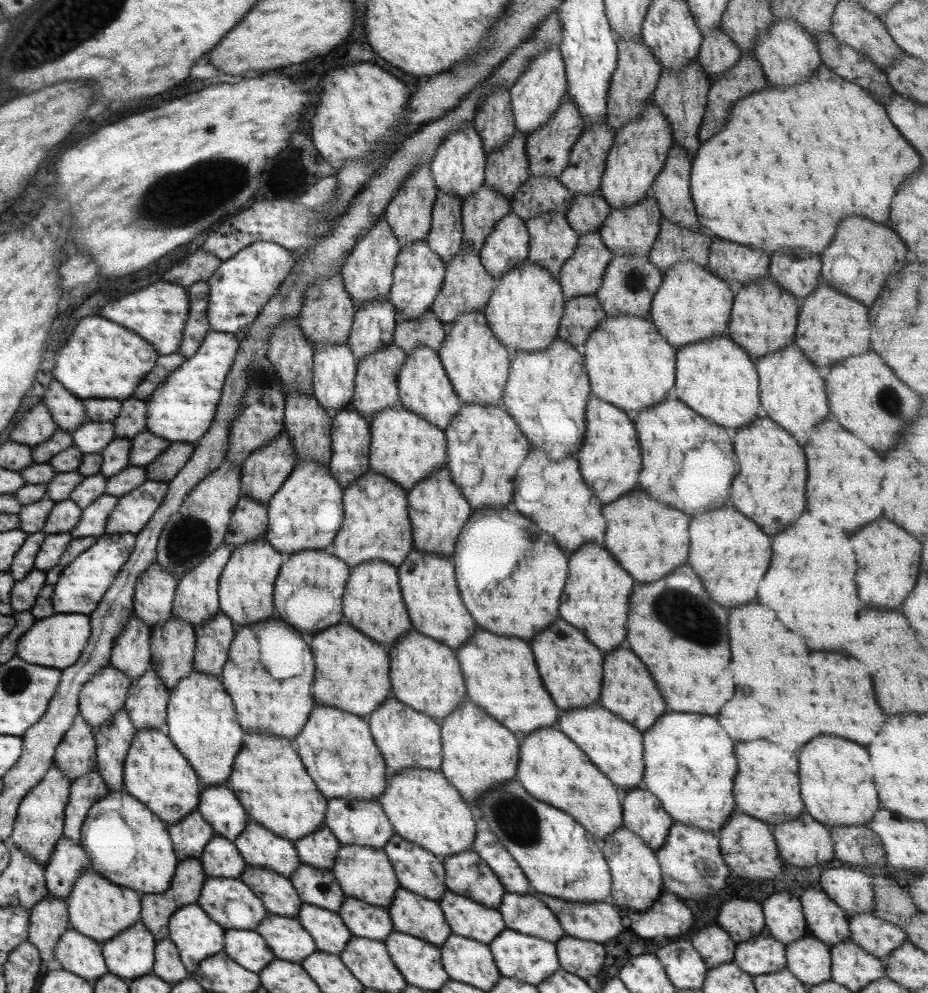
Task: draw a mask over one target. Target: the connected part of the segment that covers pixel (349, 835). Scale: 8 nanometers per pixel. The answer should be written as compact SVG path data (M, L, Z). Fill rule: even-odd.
M330 798L327 800L327 810L324 825L341 845L366 846L382 849L389 837L394 834L385 814L375 801L360 801L355 799Z

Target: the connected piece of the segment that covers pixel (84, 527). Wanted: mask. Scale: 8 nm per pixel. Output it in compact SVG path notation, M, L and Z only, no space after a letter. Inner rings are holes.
M106 493L93 500L81 511L77 525L69 532L72 538L98 537L105 533L107 517L116 503L117 497L109 496Z

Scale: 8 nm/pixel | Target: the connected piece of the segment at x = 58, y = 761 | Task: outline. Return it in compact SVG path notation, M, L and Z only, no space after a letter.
M77 713L73 723L63 738L55 747L53 763L63 773L69 782L81 775L96 770L96 744L95 731L89 728L85 719Z

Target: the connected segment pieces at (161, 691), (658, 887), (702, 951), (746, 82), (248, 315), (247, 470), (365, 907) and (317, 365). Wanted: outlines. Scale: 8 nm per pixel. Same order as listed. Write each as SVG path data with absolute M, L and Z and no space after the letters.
M150 668L134 682L130 682L123 709L135 728L163 730L166 721L168 693L163 682Z
M621 826L617 831L613 831L611 835L599 842L603 858L607 862L609 874L611 874L610 896L608 901L613 904L621 912L629 909L629 911L645 911L653 905L653 901L659 897L662 891L662 878L660 875L659 863L656 856L635 833Z
M717 924L703 927L694 933L690 943L708 969L733 960L736 942Z
M749 53L740 55L739 61L730 70L710 83L705 112L698 129L699 142L708 141L717 130L721 130L727 116L725 104L731 106L741 96L751 94L763 88L765 84L766 79L762 74L762 68L754 57Z
M265 241L252 242L231 258L220 261L213 275L205 280L209 286L206 318L210 330L235 335L246 329L257 318L293 265L289 250Z
M282 430L269 443L249 453L242 462L239 475L241 493L266 506L293 470L295 462L289 437Z
M345 897L339 907L339 918L353 937L361 937L385 942L393 931L388 911L356 898Z
M347 343L313 351L313 397L331 418L351 404L356 363Z

